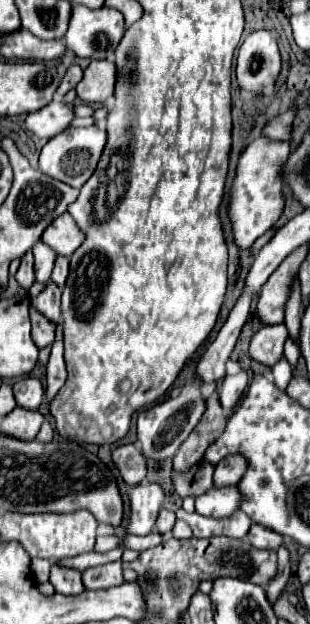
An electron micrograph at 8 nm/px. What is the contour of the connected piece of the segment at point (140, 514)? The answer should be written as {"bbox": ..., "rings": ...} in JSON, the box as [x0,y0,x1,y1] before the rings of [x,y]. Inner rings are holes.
{"bbox":[129,482,165,536],"rings":[[[141,482],[129,488],[131,498],[131,520],[129,520],[129,534],[145,536],[153,530],[157,514],[165,502],[165,492],[157,482]]]}

